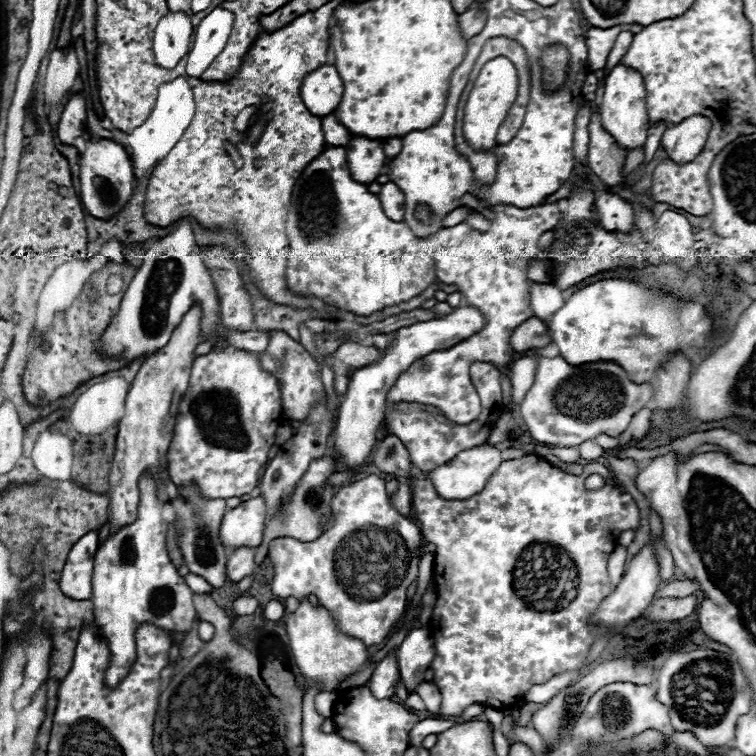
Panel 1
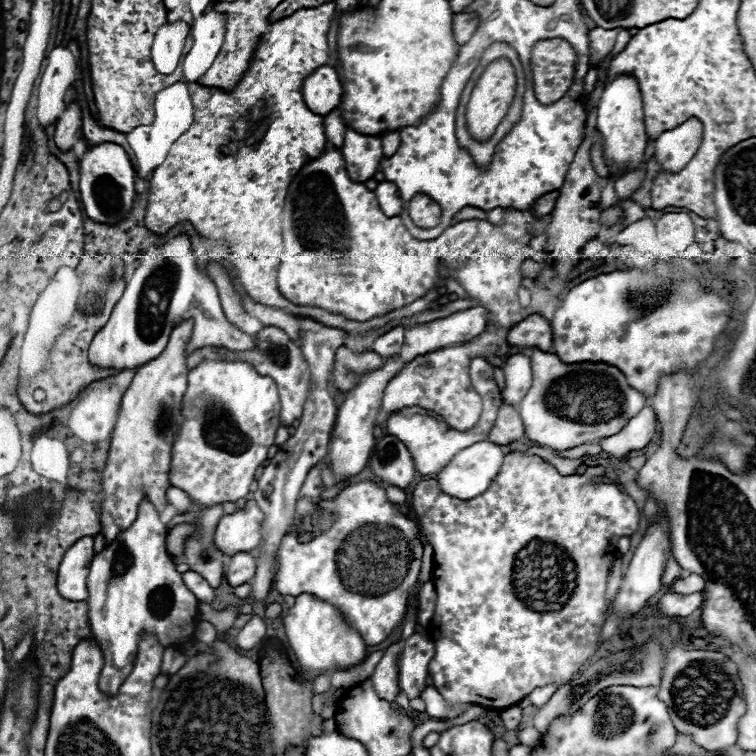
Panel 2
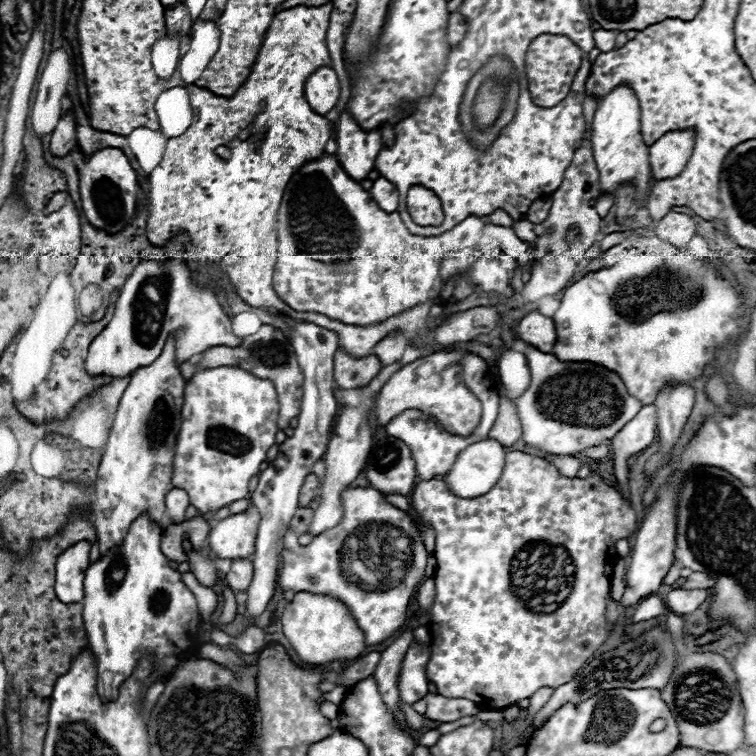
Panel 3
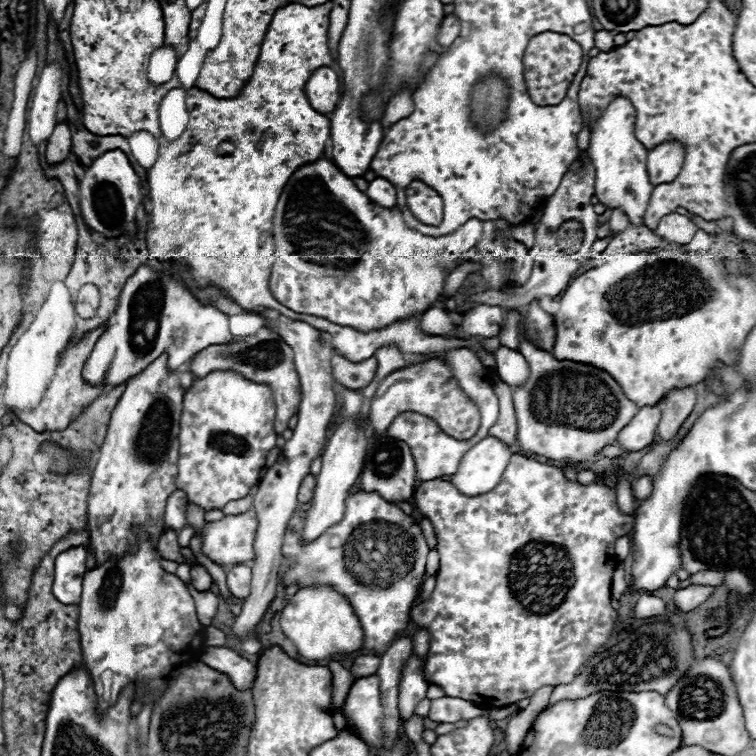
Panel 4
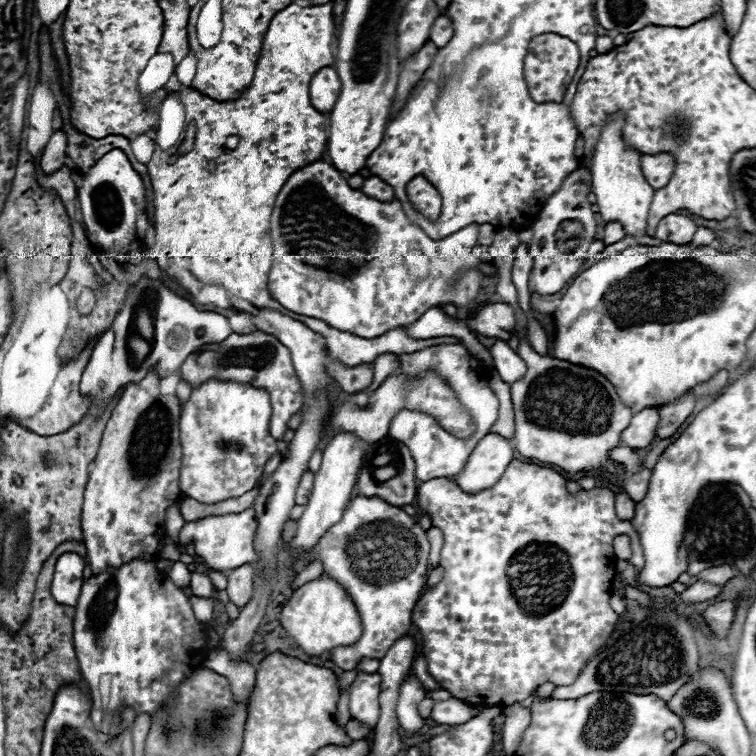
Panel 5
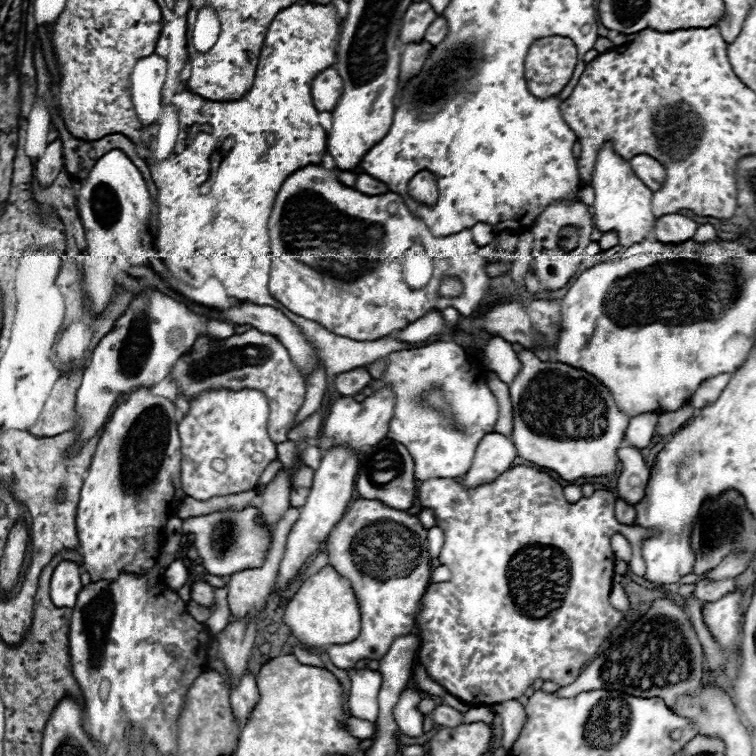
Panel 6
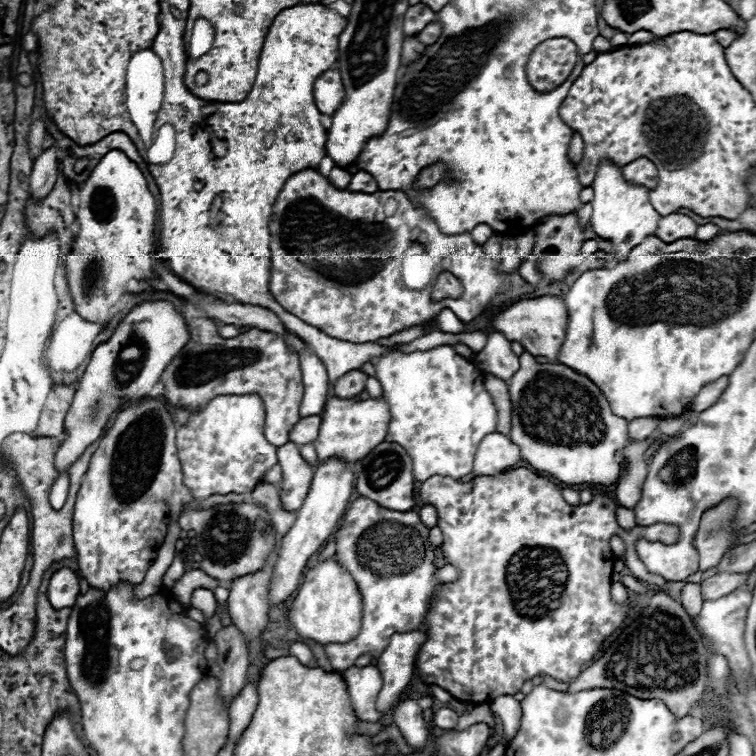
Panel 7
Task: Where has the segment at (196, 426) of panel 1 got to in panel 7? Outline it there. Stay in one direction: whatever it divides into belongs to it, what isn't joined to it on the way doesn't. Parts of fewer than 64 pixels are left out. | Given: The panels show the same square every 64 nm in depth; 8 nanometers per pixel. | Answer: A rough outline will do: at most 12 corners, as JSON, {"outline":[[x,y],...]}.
{"outline":[[258,394],[214,396],[176,432],[194,498],[272,468]]}

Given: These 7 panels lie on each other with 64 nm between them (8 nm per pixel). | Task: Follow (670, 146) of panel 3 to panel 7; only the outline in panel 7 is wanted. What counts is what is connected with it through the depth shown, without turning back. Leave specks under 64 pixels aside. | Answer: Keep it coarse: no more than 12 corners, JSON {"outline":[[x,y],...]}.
{"outline":[[648,158],[622,168],[626,180],[654,188],[658,168]]}

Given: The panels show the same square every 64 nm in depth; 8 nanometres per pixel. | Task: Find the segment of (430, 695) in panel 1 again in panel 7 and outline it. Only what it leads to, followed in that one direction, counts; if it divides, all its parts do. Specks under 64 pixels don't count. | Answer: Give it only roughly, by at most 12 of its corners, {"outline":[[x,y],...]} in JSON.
{"outline":[[450,708],[434,712],[434,724],[452,730],[458,724],[458,714]]}

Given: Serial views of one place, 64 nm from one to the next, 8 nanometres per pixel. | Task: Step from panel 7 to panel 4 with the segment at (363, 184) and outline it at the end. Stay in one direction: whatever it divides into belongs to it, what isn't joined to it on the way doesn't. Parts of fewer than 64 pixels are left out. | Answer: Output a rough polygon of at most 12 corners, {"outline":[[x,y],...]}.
{"outline":[[384,178],[372,180],[366,194],[384,208],[396,206],[396,188]]}

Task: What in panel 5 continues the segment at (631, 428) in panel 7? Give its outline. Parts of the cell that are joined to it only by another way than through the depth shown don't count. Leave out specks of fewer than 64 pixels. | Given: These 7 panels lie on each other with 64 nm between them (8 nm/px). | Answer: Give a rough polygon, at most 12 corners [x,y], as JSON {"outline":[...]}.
{"outline":[[658,408],[632,416],[620,444],[646,448],[660,422]]}

